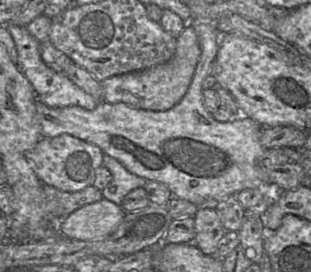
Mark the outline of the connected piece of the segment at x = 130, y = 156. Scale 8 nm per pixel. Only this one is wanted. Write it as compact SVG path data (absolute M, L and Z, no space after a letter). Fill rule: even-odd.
M192 19L186 25L195 30L201 54L192 82L184 97L166 111L149 111L133 108L125 103L100 101L94 110L80 106L51 108L37 100L36 109L41 125L41 137L55 137L69 134L98 146L106 155L118 160L129 172L147 180L163 183L172 193L172 197L186 200L201 207L215 208L219 201L245 189L258 189L268 204L272 204L279 193L269 182L266 172L260 166L260 157L265 149L260 143L262 126L248 117L235 117L228 122L218 122L203 105L202 82L207 76L219 48L221 33L216 23L204 23Z

